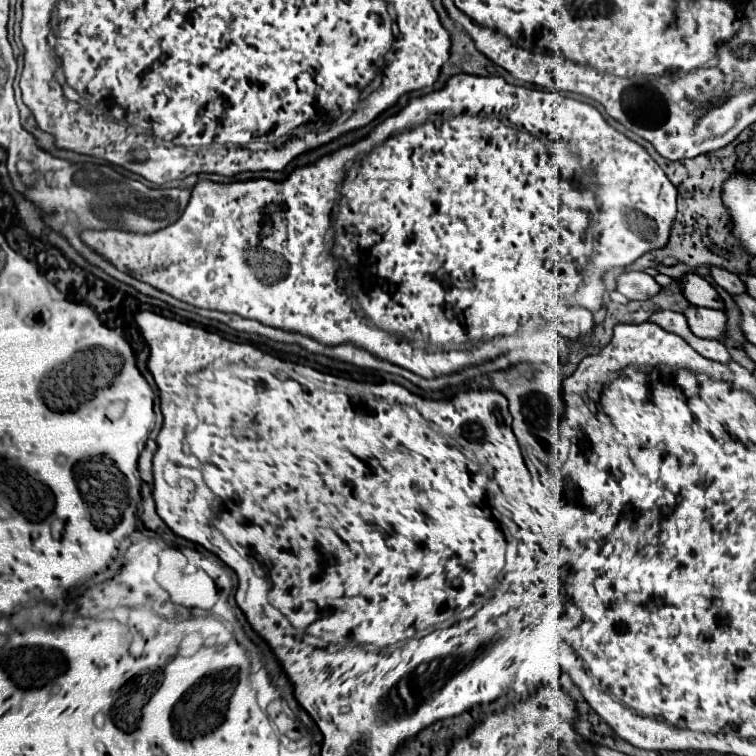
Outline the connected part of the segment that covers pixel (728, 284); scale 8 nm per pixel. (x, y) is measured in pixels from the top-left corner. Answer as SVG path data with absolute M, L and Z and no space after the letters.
M709 268L709 276L713 278L713 282L721 288L725 288L729 294L743 294L745 292L745 284L739 280L737 274L723 270L723 268Z

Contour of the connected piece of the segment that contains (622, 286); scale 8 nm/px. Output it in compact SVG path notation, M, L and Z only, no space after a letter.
M623 272L617 276L617 290L629 300L649 300L661 290L661 286L645 272Z

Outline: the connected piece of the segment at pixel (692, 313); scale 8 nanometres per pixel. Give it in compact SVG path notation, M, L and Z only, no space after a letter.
M691 306L683 316L687 318L691 332L701 338L719 340L725 332L725 314L721 310L707 310L707 308Z

